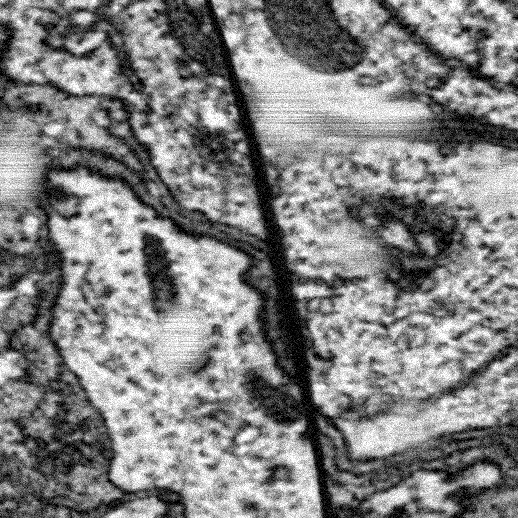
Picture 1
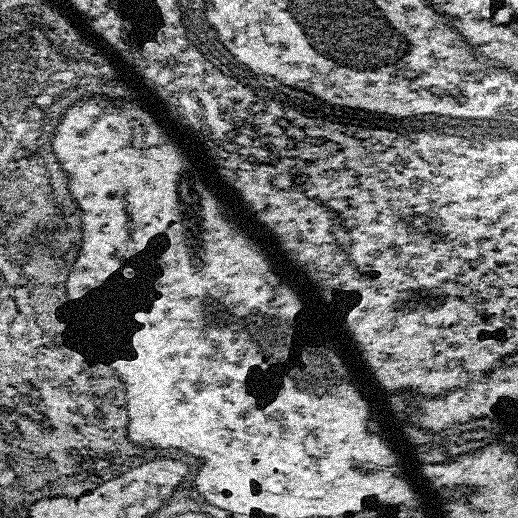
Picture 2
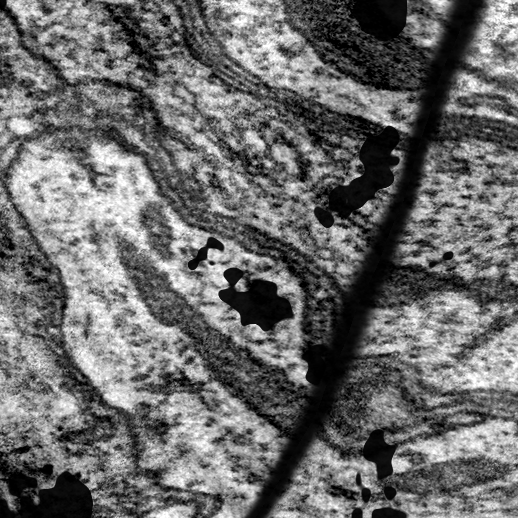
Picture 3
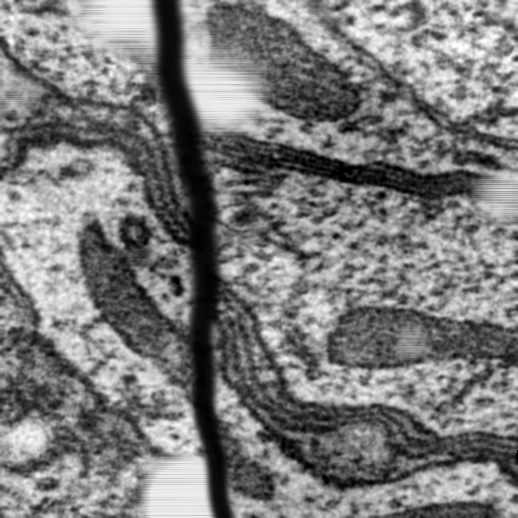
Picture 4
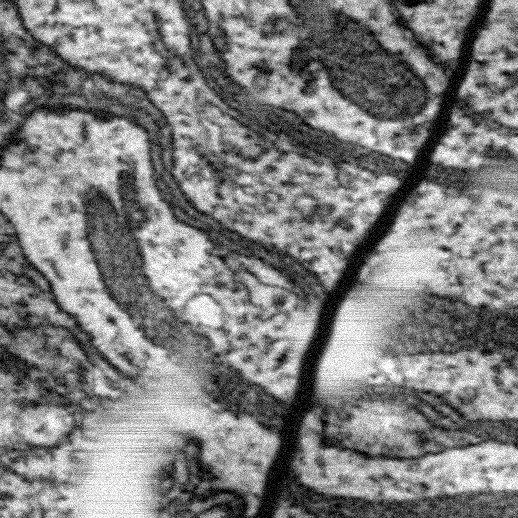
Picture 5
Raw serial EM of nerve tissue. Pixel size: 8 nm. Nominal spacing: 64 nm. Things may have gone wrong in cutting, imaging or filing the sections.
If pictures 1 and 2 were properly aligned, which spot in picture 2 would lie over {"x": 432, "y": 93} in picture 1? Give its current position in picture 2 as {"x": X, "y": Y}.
{"x": 466, "y": 85}

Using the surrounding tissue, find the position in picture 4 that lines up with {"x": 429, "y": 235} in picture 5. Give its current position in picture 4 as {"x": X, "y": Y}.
{"x": 410, "y": 248}

